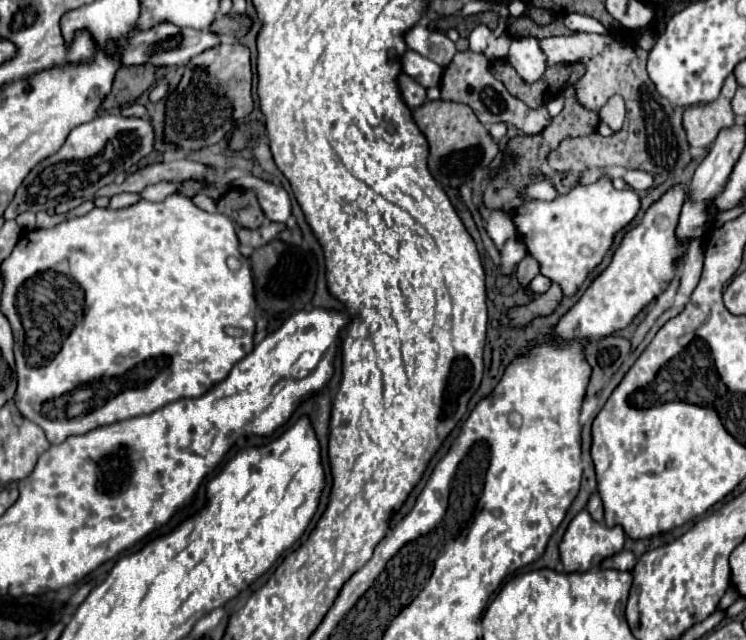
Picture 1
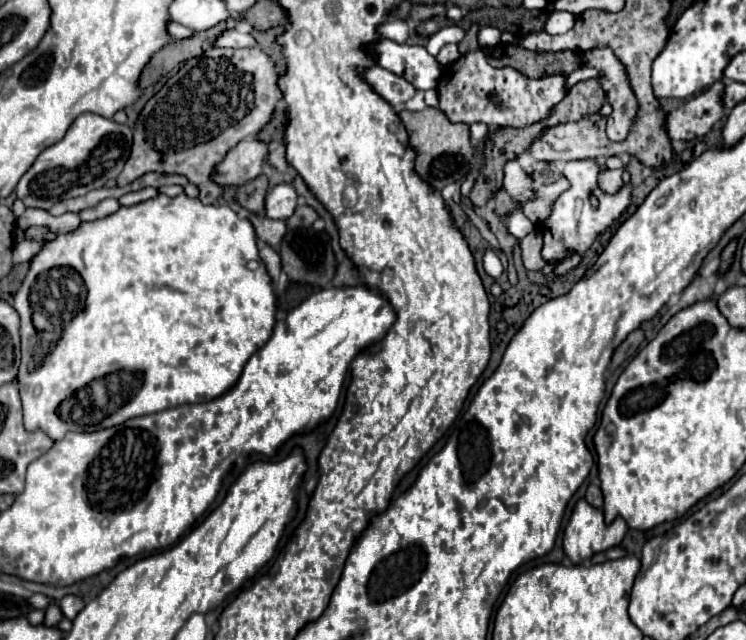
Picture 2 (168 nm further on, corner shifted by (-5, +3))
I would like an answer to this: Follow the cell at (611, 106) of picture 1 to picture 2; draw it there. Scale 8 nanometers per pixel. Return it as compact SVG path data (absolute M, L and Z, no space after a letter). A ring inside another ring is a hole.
M597 48L581 54L581 60L589 68L599 70L599 84L605 92L605 100L611 104L613 112L607 118L607 136L609 140L625 140L629 126L637 112L637 100L633 90L629 88L629 82L625 78L623 66L613 58L611 50Z

